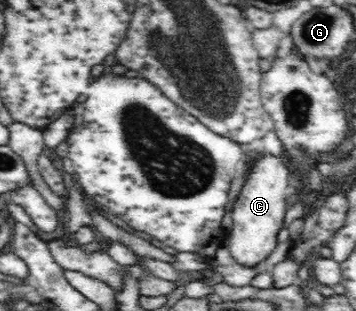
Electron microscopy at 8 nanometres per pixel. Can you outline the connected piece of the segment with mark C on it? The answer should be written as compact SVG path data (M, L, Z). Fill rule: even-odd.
M261 152L254 159L244 163L241 166L241 174L243 170L244 181L229 207L228 244L231 255L237 262L253 266L269 256L275 248L275 238L283 235L281 225L287 212L285 196L291 191L289 185L291 172L285 165L283 157L269 152L265 154Z

